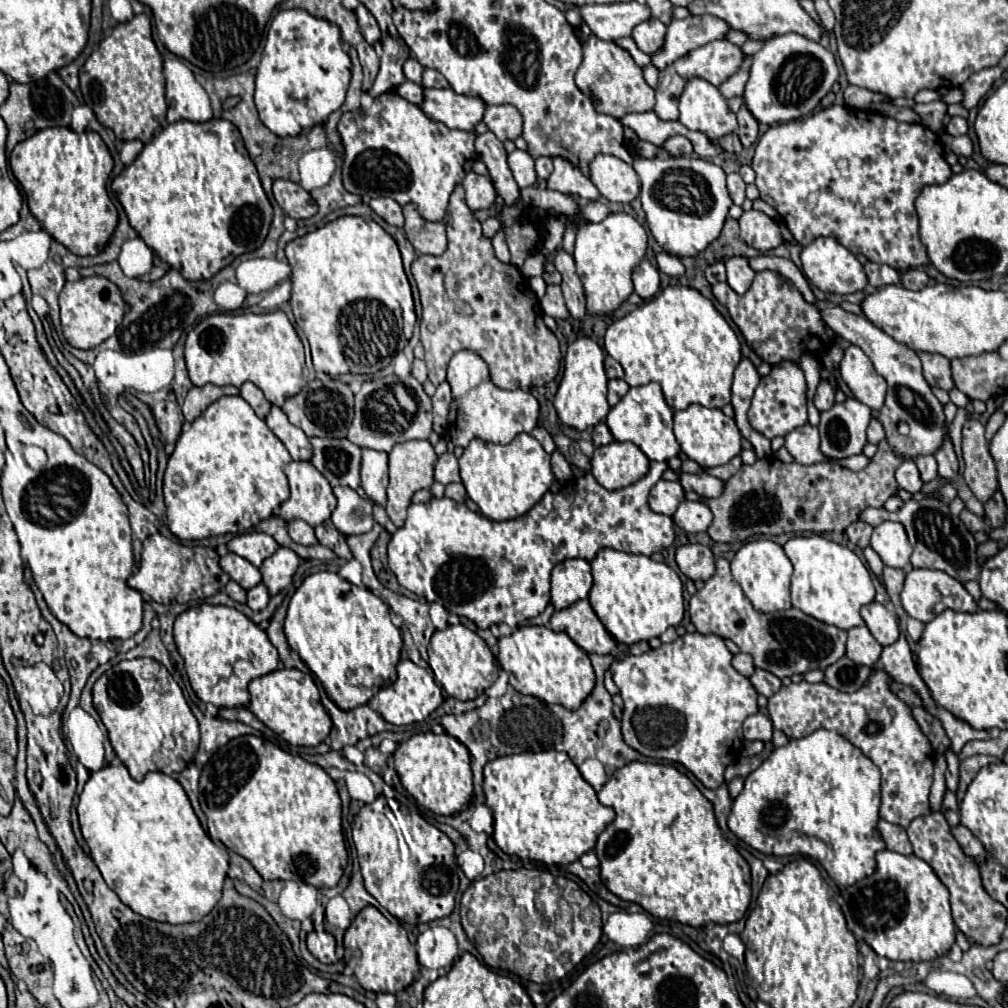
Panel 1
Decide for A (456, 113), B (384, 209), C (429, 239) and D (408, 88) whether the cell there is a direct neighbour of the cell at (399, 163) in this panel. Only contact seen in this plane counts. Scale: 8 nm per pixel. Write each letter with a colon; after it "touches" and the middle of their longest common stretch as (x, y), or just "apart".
A: touches (441, 122)
B: touches (391, 198)
C: touches (419, 212)
D: touches (405, 99)

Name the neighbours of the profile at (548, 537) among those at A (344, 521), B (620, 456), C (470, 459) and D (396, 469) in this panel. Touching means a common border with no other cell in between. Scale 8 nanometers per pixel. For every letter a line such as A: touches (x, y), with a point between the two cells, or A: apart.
A: apart
B: touches (619, 488)
C: touches (513, 518)
D: touches (406, 516)

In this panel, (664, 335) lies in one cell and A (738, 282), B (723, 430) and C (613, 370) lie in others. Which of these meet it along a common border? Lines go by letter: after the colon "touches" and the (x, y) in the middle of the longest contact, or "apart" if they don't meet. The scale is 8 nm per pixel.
A: apart
B: touches (699, 404)
C: touches (617, 362)

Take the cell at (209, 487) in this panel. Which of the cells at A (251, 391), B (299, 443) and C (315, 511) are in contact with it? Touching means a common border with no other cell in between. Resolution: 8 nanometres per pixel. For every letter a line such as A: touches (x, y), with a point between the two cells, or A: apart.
A: touches (251, 407)
B: touches (279, 439)
C: touches (288, 486)

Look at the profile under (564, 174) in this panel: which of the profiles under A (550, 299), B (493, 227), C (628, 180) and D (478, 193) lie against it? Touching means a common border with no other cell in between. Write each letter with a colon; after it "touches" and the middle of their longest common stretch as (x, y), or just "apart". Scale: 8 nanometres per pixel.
A: apart
B: apart
C: touches (595, 187)
D: apart

